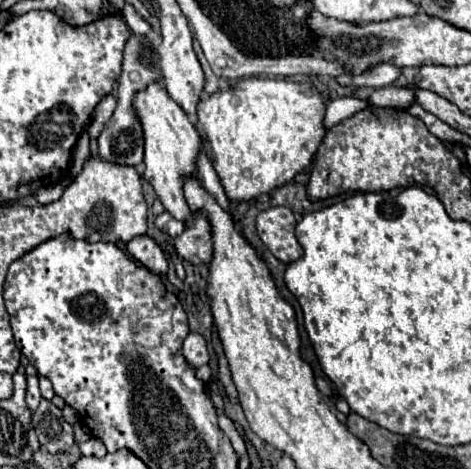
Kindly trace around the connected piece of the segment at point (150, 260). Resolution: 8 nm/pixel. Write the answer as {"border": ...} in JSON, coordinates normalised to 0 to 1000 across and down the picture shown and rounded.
{"border":[[[304,501],[304,505],[287,505],[287,514],[274,514],[270,518],[270,535],[278,539],[278,548],[287,548],[304,569],[312,569],[321,582],[346,591],[355,586],[359,578],[359,565],[355,565],[355,548],[350,539],[342,535],[342,527],[316,505],[316,501]]]}

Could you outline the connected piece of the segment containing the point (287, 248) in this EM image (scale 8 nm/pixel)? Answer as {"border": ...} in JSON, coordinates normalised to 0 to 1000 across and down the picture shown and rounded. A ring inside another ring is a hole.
{"border":[[[575,441],[546,458],[546,497],[558,522],[601,561],[618,561],[643,544],[626,510],[626,458],[614,441]]]}

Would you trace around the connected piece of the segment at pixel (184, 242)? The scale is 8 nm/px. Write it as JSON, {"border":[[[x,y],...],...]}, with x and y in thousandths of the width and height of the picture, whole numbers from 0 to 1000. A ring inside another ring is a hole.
{"border":[[[418,458],[414,471],[401,475],[380,505],[372,505],[372,531],[376,544],[406,565],[448,557],[448,484],[439,480],[439,467],[431,458]]]}

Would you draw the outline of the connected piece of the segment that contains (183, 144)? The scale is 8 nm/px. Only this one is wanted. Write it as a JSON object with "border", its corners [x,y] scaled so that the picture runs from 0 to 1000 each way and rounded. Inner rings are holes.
{"border":[[[342,173],[316,177],[304,194],[291,194],[282,207],[282,237],[304,271],[308,292],[308,369],[304,377],[321,390],[333,420],[350,437],[350,446],[380,471],[397,471],[410,463],[389,420],[389,377],[410,373],[418,365],[414,335],[427,313],[427,292],[414,267],[401,258],[397,241],[359,207],[355,190]]]}

